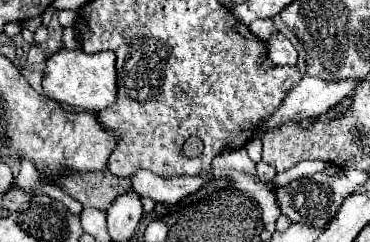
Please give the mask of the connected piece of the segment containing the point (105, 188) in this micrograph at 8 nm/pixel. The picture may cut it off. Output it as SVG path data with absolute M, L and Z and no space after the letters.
M109 170L89 174L69 174L55 180L67 194L83 204L83 208L105 210L121 194L133 192L131 178L113 176Z

